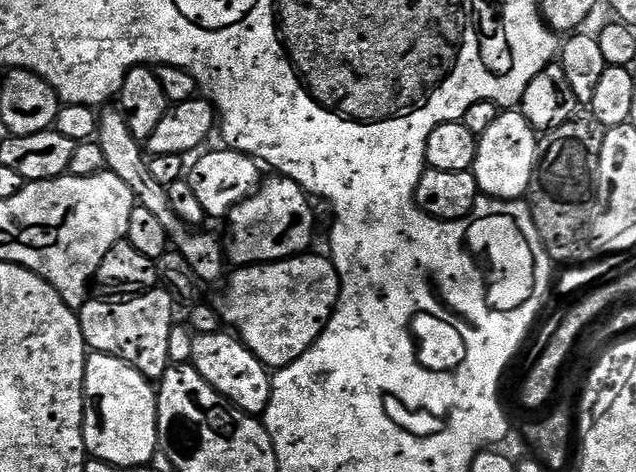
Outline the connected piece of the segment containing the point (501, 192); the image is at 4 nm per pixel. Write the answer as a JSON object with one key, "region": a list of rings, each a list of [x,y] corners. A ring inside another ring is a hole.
{"region":[[[505,109],[497,120],[477,140],[477,160],[473,163],[473,176],[482,196],[490,199],[520,200],[528,196],[533,171],[539,158],[539,135],[525,116],[517,109]]]}

